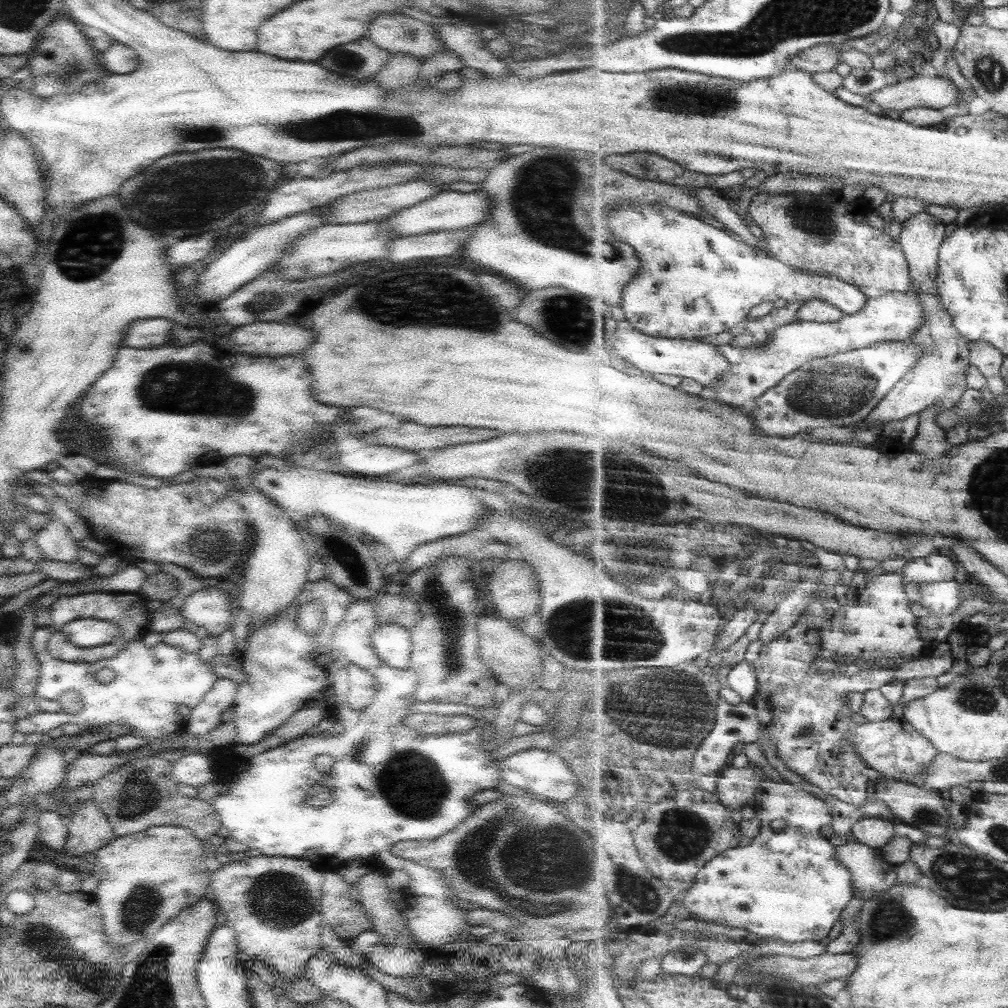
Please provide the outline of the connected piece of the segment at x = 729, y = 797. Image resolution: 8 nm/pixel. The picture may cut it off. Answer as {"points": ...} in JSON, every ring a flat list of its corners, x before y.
{"points":[[752,762,740,769,728,766,718,776,715,792,731,813,740,812,741,808,756,804,755,794,763,777,766,776]]}

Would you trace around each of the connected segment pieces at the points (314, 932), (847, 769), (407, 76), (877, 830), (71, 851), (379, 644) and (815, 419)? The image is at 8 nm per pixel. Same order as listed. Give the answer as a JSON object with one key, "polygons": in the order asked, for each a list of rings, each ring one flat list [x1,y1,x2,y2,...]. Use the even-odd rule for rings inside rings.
{"polygons":[[[265,855,240,856,210,873,209,893,224,912,224,925,234,932,237,958,246,961,257,958,267,964,274,972,276,986,303,975,308,960,322,948,320,898,323,874,308,858]],[[799,620,797,625,784,632,781,636,774,639,771,644,762,646,761,653,752,663,756,670,758,682,758,693,751,702,758,712,758,721,760,722,760,736,755,744,761,750,765,744,774,743,777,748,777,756,793,772,809,780,811,784,821,788,827,794,833,795,842,802,859,806,863,809,867,805,869,797,869,786,867,782,873,778,874,771,870,765,862,759,856,752,855,740,850,740,850,728,855,726,851,720,852,710,847,704,847,699,852,692,866,693,876,688,885,687,886,684,894,680,913,680,913,678,939,678,947,674,955,660,951,654,951,646,947,642,940,643,928,653,919,659,911,662,902,663,896,668,882,669,874,671,873,669,862,668,856,675,847,676,845,673,834,673,833,671,817,671,815,669,815,658,824,650,822,647,822,633,818,629,811,629,807,621],[845,745,844,752,835,753,839,746]],[[390,54,385,67,374,76,376,82,386,92,394,92,400,88,407,88,418,75,421,61,408,54]],[[883,817,865,818,854,824,853,838,863,845,882,849,895,838,895,826]],[[93,800,85,801,66,821,66,840,63,852,67,856,95,853,114,840,115,834,107,816]],[[397,624,377,626,371,635,375,654,391,668,410,666,410,630]],[[883,341,868,348,811,360,757,398,753,410,755,424,767,434,771,430,771,436,811,433,825,426,854,426,867,419,911,368,919,364,921,352,923,349,915,341]]]}

